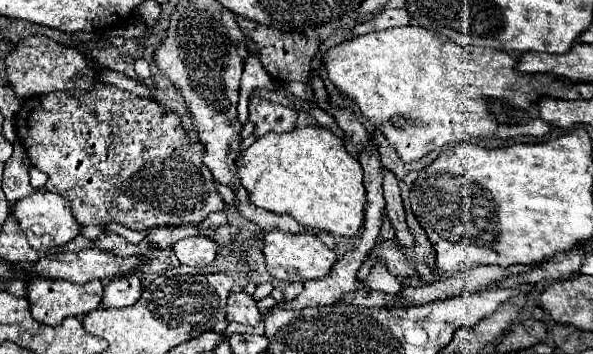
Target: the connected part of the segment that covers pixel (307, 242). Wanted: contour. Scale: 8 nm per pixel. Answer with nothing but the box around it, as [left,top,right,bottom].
[263,231,337,281]

